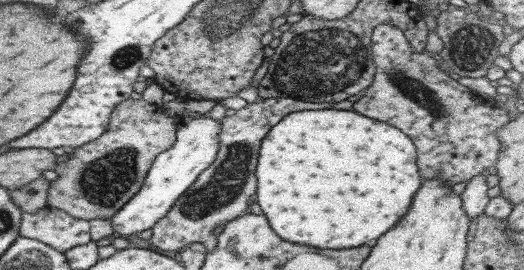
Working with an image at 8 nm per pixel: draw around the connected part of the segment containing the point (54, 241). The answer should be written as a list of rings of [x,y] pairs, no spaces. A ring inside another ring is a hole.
[[[47,205],[35,213],[21,213],[19,237],[44,243],[62,254],[93,241],[88,221]]]

